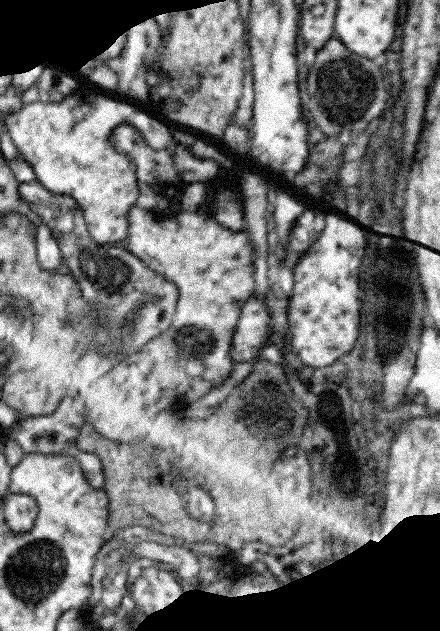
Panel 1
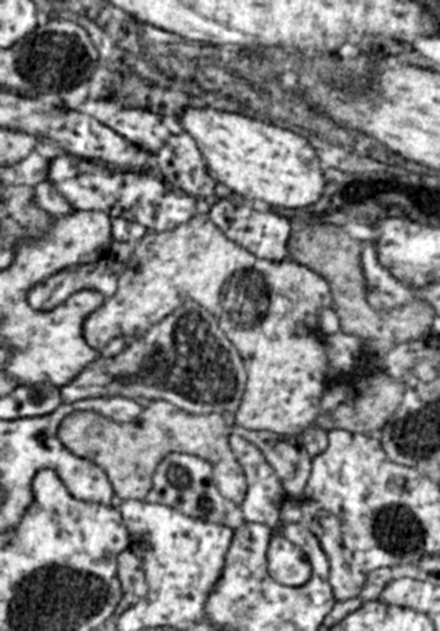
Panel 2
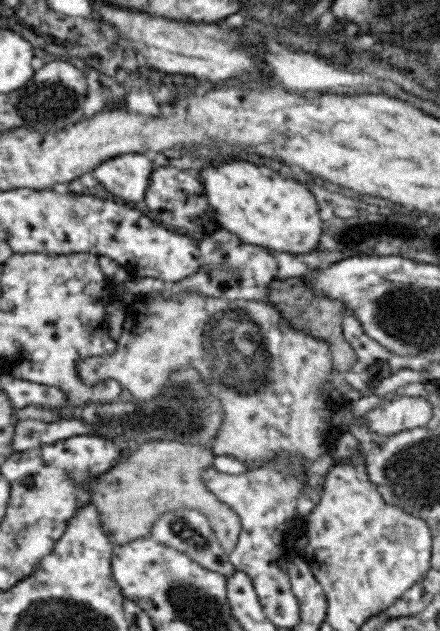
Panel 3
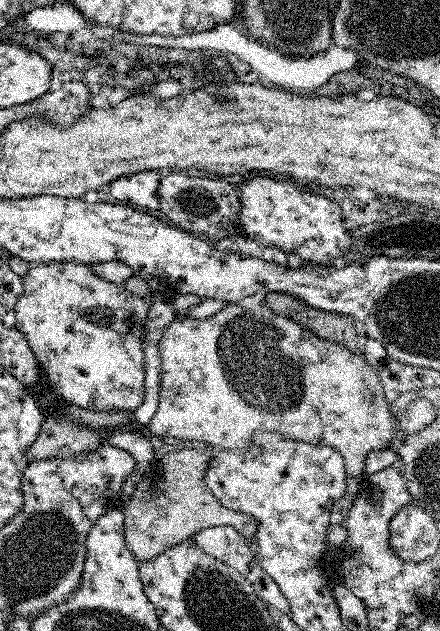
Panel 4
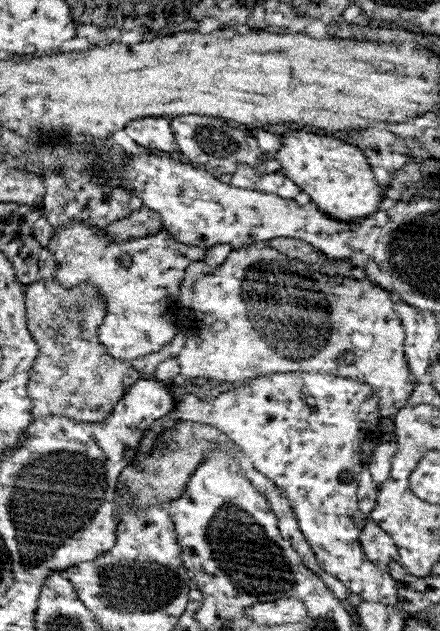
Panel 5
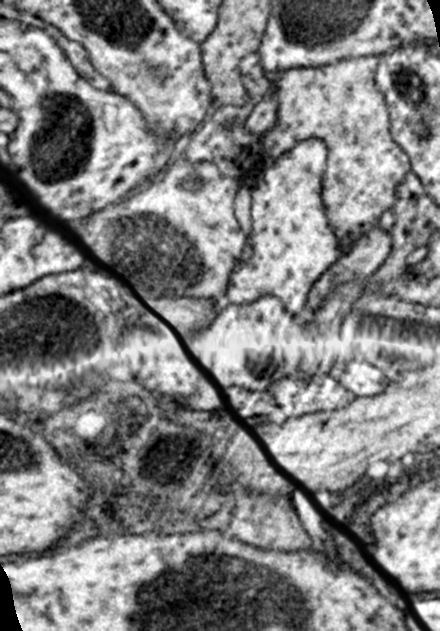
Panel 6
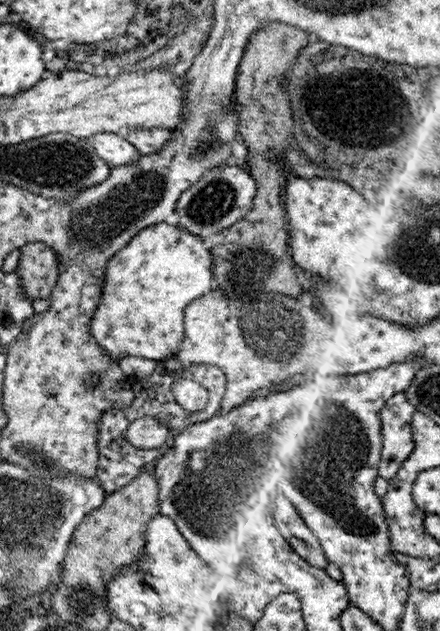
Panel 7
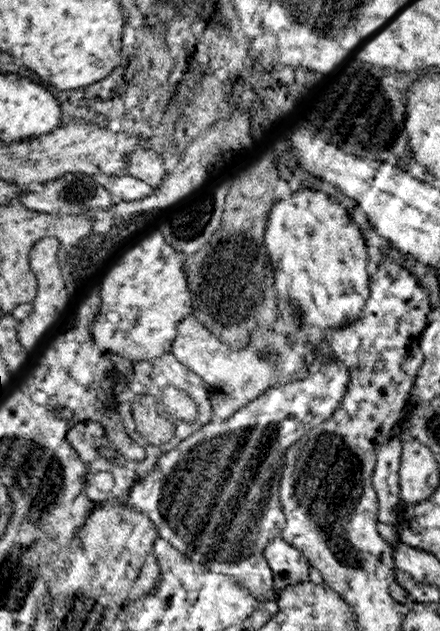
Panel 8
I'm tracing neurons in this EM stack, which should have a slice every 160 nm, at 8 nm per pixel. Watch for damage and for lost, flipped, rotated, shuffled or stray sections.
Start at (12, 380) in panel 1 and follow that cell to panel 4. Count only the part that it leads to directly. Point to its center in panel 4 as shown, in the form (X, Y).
(171, 502)

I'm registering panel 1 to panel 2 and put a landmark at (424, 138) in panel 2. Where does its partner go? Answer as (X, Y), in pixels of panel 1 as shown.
(401, 448)

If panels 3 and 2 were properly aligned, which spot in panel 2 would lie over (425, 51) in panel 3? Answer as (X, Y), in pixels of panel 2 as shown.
(427, 7)

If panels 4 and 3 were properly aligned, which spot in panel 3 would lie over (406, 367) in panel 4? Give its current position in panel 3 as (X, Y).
(381, 365)

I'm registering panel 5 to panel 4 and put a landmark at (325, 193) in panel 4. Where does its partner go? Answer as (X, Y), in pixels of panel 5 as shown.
(351, 134)

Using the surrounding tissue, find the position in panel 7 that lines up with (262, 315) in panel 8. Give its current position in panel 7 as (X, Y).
(266, 304)

